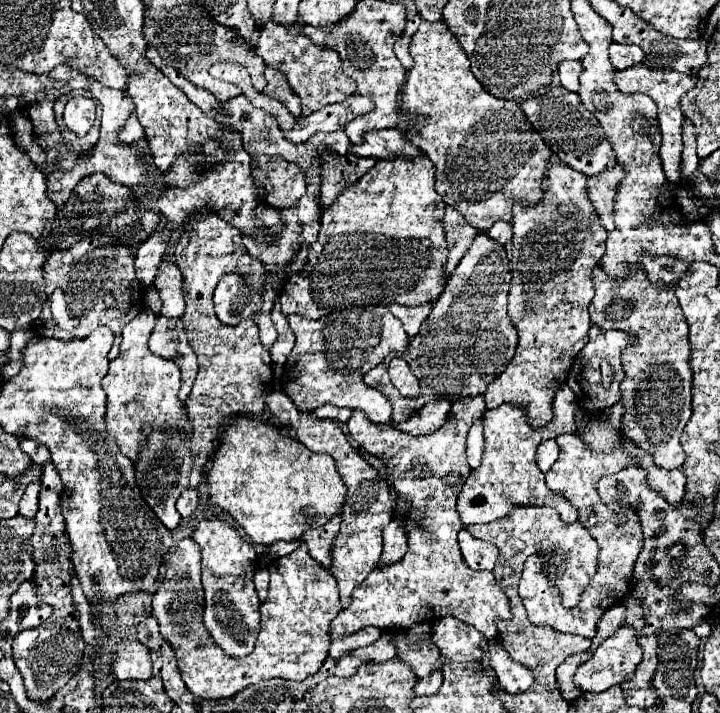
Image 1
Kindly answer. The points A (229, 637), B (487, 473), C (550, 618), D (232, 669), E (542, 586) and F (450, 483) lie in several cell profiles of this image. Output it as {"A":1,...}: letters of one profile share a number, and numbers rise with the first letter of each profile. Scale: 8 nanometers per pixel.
{"A":1,"B":2,"C":3,"D":4,"E":3,"F":5}

